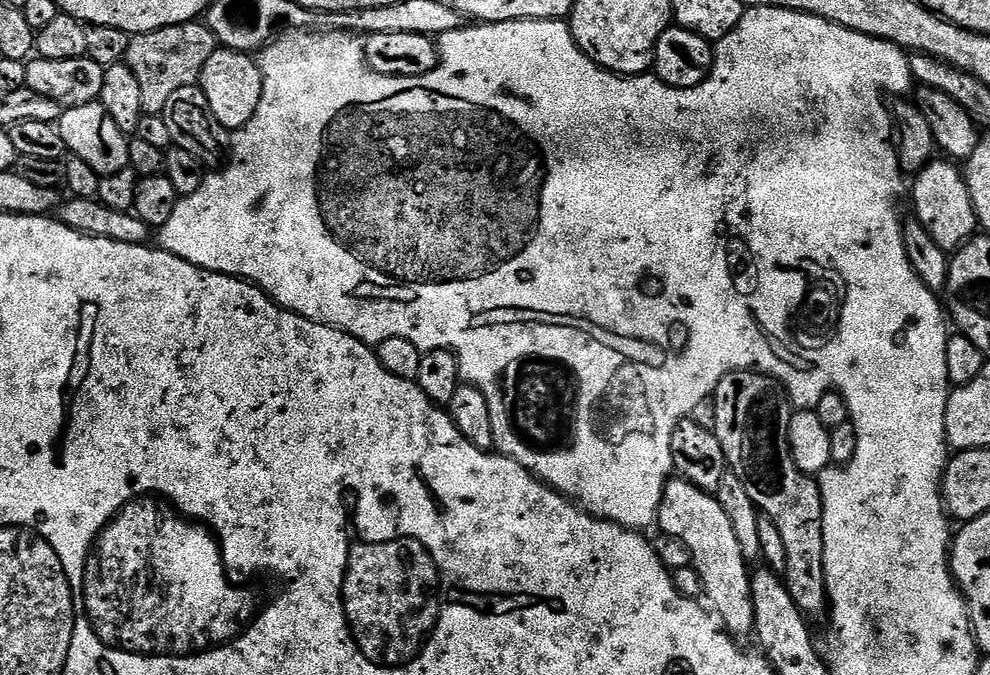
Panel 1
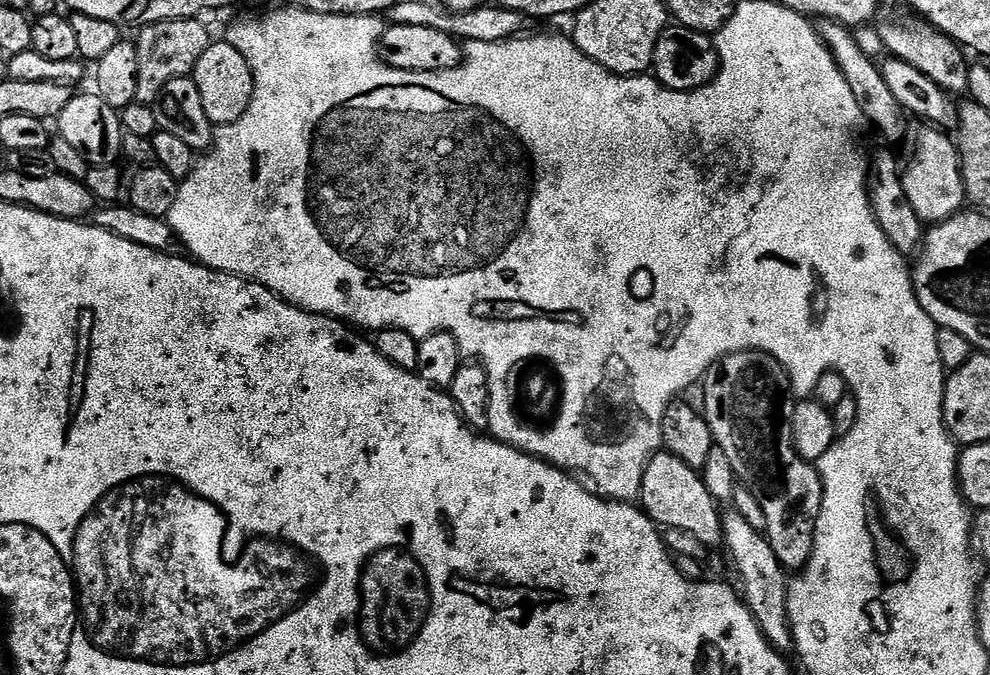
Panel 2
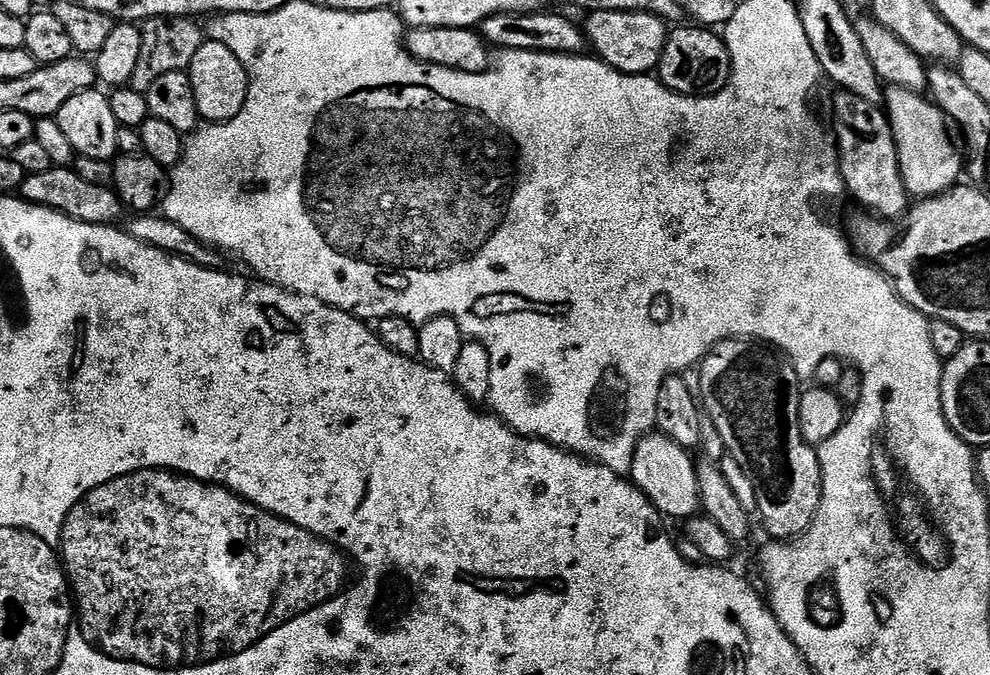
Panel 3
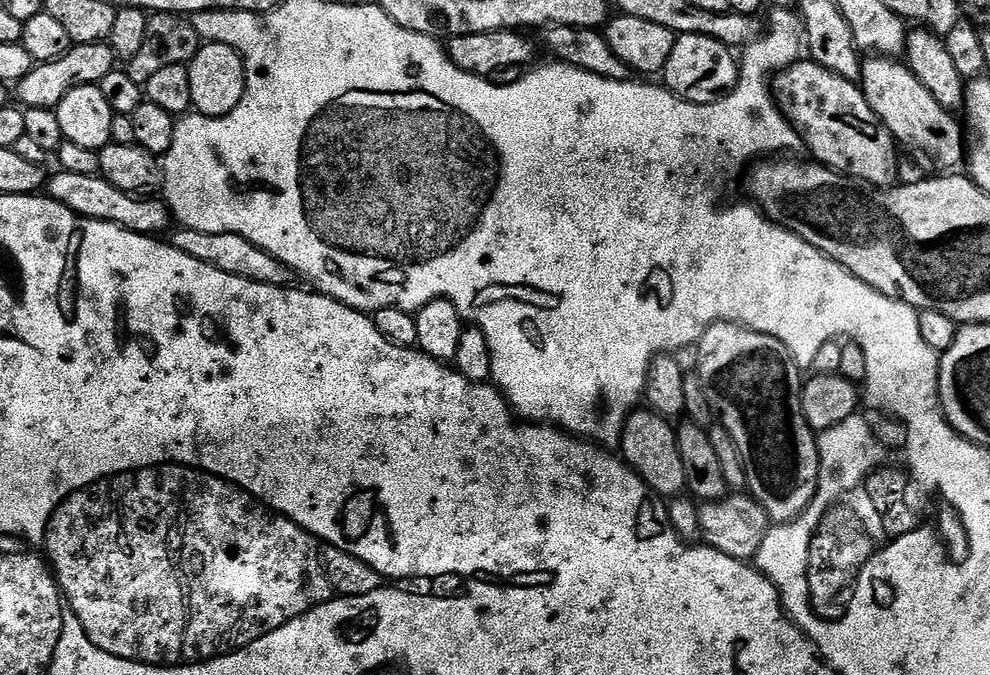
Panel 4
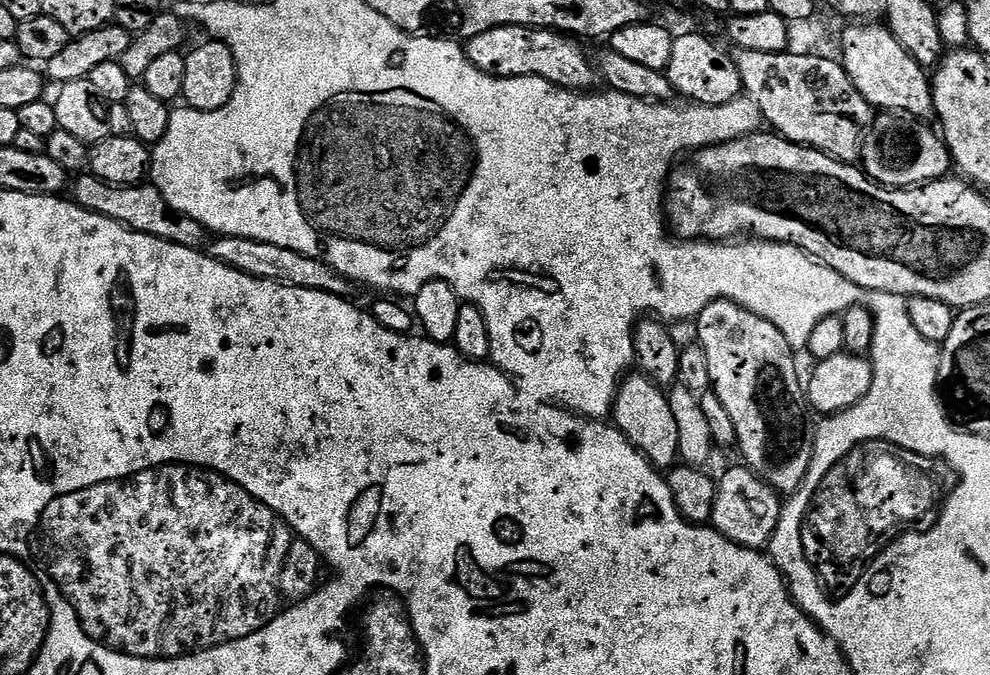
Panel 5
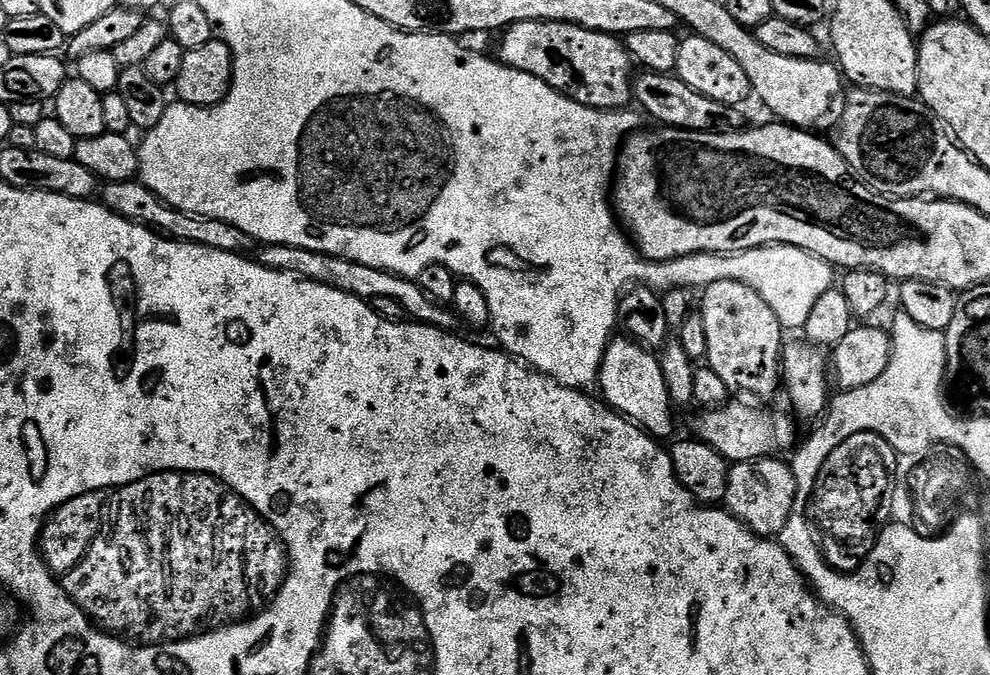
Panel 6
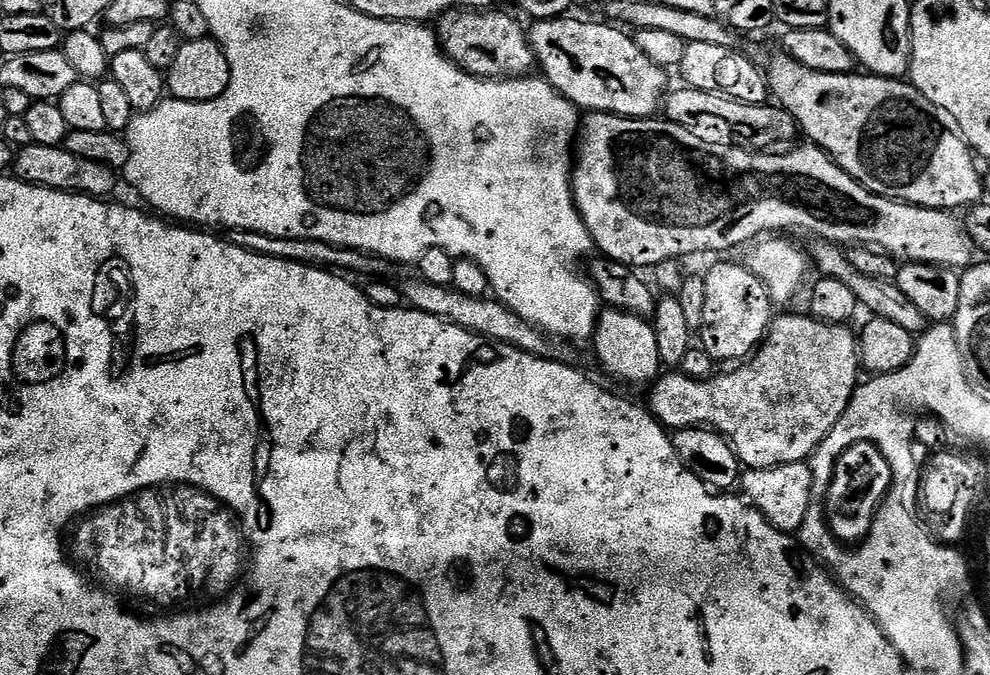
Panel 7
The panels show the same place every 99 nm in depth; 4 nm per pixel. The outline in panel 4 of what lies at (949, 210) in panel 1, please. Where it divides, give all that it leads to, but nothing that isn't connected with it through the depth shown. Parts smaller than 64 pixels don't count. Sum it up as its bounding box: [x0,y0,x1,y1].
[858,55,966,170]

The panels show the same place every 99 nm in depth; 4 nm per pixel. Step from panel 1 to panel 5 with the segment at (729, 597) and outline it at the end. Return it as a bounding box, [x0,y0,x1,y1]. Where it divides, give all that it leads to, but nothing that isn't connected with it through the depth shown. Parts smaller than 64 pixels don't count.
[610,374,680,470]

